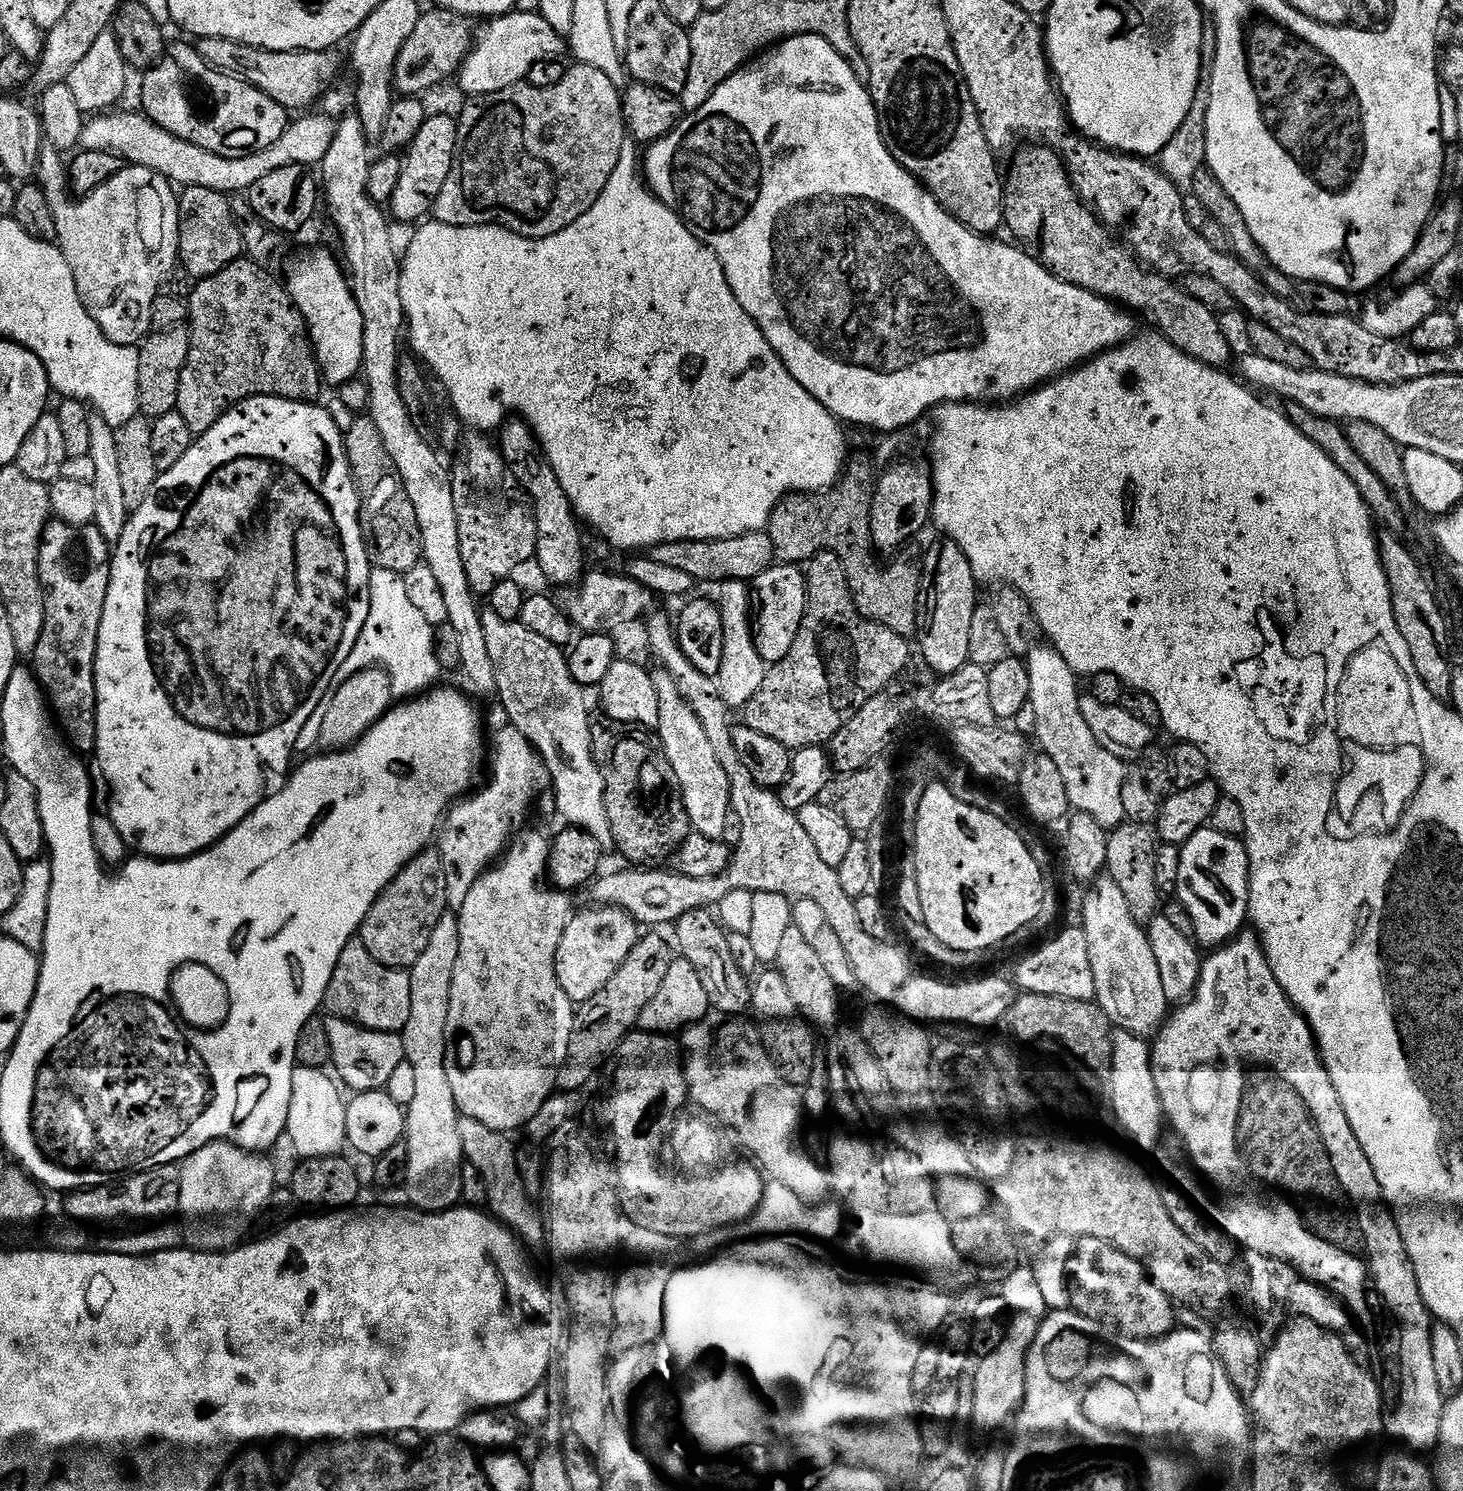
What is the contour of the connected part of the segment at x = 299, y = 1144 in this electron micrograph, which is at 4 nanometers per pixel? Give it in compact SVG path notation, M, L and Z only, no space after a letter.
M297 1066L294 1069L294 1090L290 1094L290 1114L286 1136L287 1139L292 1139L297 1157L300 1158L337 1155L345 1147L348 1139L346 1096L340 1093L341 1085L331 1075L328 1077L326 1073L324 1068Z

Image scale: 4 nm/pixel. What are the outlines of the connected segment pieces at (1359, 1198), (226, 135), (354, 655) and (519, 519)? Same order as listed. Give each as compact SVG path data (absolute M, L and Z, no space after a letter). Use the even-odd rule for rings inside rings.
M1241 931L1235 938L1219 945L1213 951L1216 953L1209 960L1207 957L1201 963L1200 981L1196 984L1196 991L1192 993L1187 1002L1177 1007L1181 1007L1177 1012L1175 1009L1169 1015L1159 1031L1155 1033L1156 1044L1154 1040L1151 1045L1152 1072L1155 1073L1156 1084L1160 1087L1160 1102L1164 1105L1167 1117L1171 1121L1173 1119L1178 1122L1181 1130L1186 1134L1189 1155L1198 1168L1200 1164L1199 1171L1209 1181L1212 1179L1222 1191L1228 1192L1226 1223L1229 1232L1235 1237L1241 1249L1285 1260L1303 1279L1315 1280L1317 1284L1323 1284L1335 1290L1351 1309L1369 1308L1370 1311L1376 1312L1376 1320L1380 1323L1380 1356L1384 1359L1384 1372L1388 1375L1388 1384L1386 1380L1382 1388L1384 1431L1400 1443L1397 1445L1424 1454L1427 1448L1435 1449L1439 1445L1446 1403L1446 1393L1442 1390L1442 1386L1438 1386L1438 1373L1434 1370L1434 1346L1432 1345L1434 1316L1424 1304L1416 1271L1412 1265L1412 1259L1408 1256L1402 1234L1396 1225L1396 1219L1392 1216L1391 1207L1384 1199L1384 1192L1380 1188L1374 1166L1370 1164L1370 1158L1366 1156L1366 1150L1362 1148L1362 1142L1358 1140L1358 1134L1354 1132L1354 1126L1350 1124L1350 1118L1346 1116L1342 1098L1338 1098L1338 1090L1330 1078L1328 1067L1324 1064L1324 1057L1320 1054L1308 1017L1304 1016L1293 1004L1292 999L1278 982L1278 978L1274 976L1274 970L1268 961L1267 953L1264 952L1261 937L1255 931L1248 931Z
M169 43L162 59L147 69L143 76L144 81L140 84L141 106L139 105L143 115L162 126L162 130L186 142L194 142L194 146L202 146L202 150L210 150L210 154L242 158L246 154L261 152L266 150L266 146L274 146L274 142L282 138L290 123L289 113L278 102L274 102L274 98L266 98L262 90L250 86L246 81L211 68L191 43Z
M373 568L370 574L370 612L354 648L342 665L345 673L361 672L364 668L381 668L391 680L391 691L400 698L412 698L431 689L442 676L435 657L434 626L426 622L406 595L403 575L394 570Z
M468 434L459 441L455 449L456 461L450 464L452 493L454 494L454 514L458 518L458 546L462 566L466 566L466 578L473 592L489 594L496 584L509 579L520 560L535 557L536 519L532 513L532 501L524 488L516 481L514 474L506 466L504 456L495 443L488 441L484 434Z

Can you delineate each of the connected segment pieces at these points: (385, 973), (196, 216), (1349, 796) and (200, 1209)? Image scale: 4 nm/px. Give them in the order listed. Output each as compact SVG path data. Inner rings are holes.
M358 938L348 941L338 958L338 966L334 966L334 974L330 974L330 986L326 986L323 1007L333 1016L349 1020L351 1024L361 1024L375 1032L403 1033L406 1022L410 1020L410 975L403 968L382 966L366 950L366 946Z
M206 186L184 188L178 196L180 202L180 259L182 268L192 275L193 281L205 280L218 270L230 266L235 260L245 255L242 236L236 225L235 214L232 213L232 201L225 193L206 190Z
M1352 748L1352 765L1356 769L1381 768L1382 771L1388 772L1388 780L1384 776L1373 778L1372 793L1368 796L1368 805L1365 808L1360 805L1360 792L1356 789L1358 776L1348 776L1348 780L1344 780L1344 788L1340 788L1340 808L1344 808L1344 812L1339 819L1343 823L1348 823L1349 833L1352 836L1362 836L1392 831L1405 819L1400 808L1404 808L1404 800L1408 800L1408 796L1412 796L1412 788L1416 788L1416 784L1420 784L1420 768L1425 768L1427 764L1427 760L1420 752L1401 750L1369 754L1362 748Z
M214 1140L202 1146L179 1165L180 1206L178 1212L181 1217L184 1215L182 1236L193 1249L222 1252L237 1247L245 1239L244 1231L251 1226L252 1219L263 1208L265 1210L269 1207L272 1192L278 1187L276 1172L266 1157L267 1155L259 1152L250 1152L247 1148L239 1148L237 1144L227 1140Z

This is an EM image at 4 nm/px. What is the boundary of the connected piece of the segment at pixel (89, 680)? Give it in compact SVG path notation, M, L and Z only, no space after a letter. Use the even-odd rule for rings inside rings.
M49 519L38 558L38 578L44 587L46 602L46 626L42 626L42 638L38 638L30 664L65 741L80 754L92 754L96 750L96 647L111 573L110 545L95 523L77 526L67 524L65 520Z

